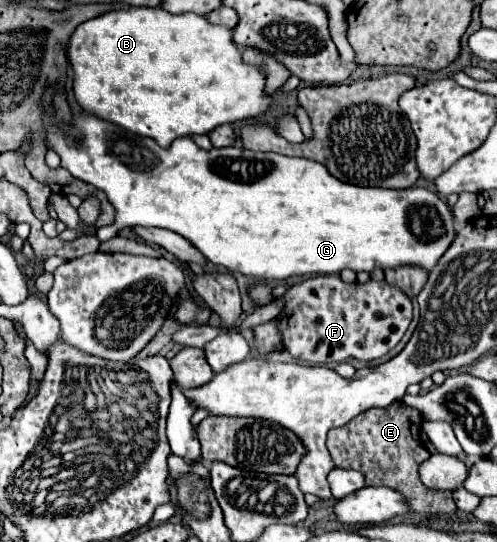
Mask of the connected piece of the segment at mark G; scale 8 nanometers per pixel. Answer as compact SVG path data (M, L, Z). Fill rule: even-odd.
M81 113L73 117L75 125L73 129L61 129L61 127L53 127L49 119L45 119L47 123L47 145L59 153L61 157L61 167L69 169L71 175L79 177L81 181L91 183L97 189L103 189L107 193L107 199L113 203L113 207L117 209L115 215L115 223L111 227L103 227L97 229L97 237L101 241L107 241L111 237L117 235L117 231L121 231L123 227L131 227L131 225L141 225L141 227L163 227L169 231L175 231L179 235L183 235L185 239L189 239L213 265L223 265L233 273L241 273L251 277L253 281L283 281L289 279L293 275L333 275L339 273L343 269L351 269L355 273L367 271L371 273L373 269L381 267L381 269L397 269L399 265L419 265L421 269L431 271L439 257L449 249L449 245L455 239L455 231L453 231L453 213L447 207L447 203L443 199L439 199L439 195L427 191L427 189L419 189L419 187L409 187L409 189L383 189L383 187L355 187L351 183L341 183L339 179L335 179L323 163L311 161L311 159L299 159L299 157L287 157L287 155L277 155L277 153L261 153L261 151L247 151L243 147L223 147L223 149L201 149L195 145L195 141L191 137L183 137L177 139L171 147L163 149L157 145L155 139L151 137L139 137L135 133L129 133L125 129L115 127L109 121L97 119L89 113Z

